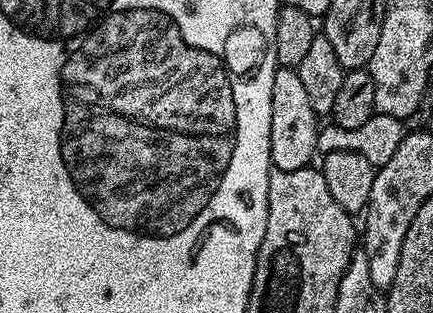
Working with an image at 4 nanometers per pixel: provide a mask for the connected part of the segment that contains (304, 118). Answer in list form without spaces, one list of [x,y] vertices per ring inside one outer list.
[[[278,67],[275,82],[271,82],[271,154],[273,168],[286,172],[310,167],[317,152],[319,117],[311,106],[311,97],[295,68]]]

